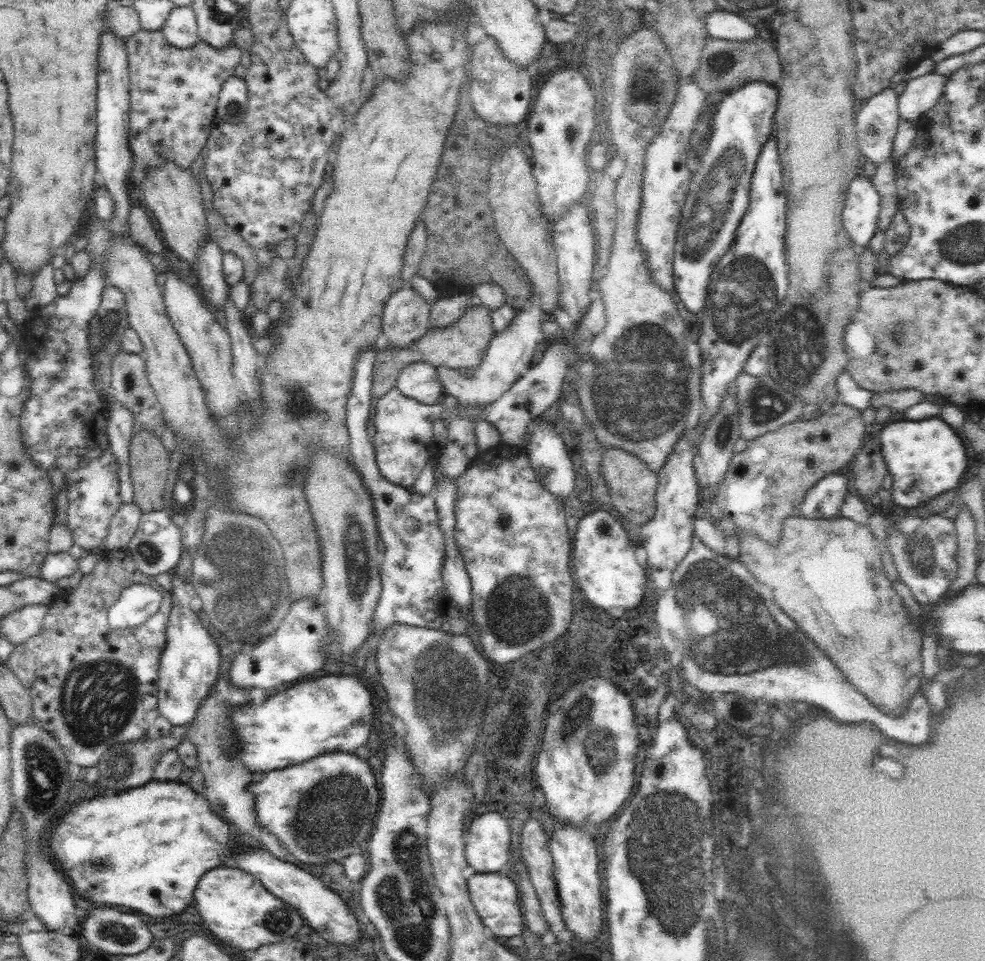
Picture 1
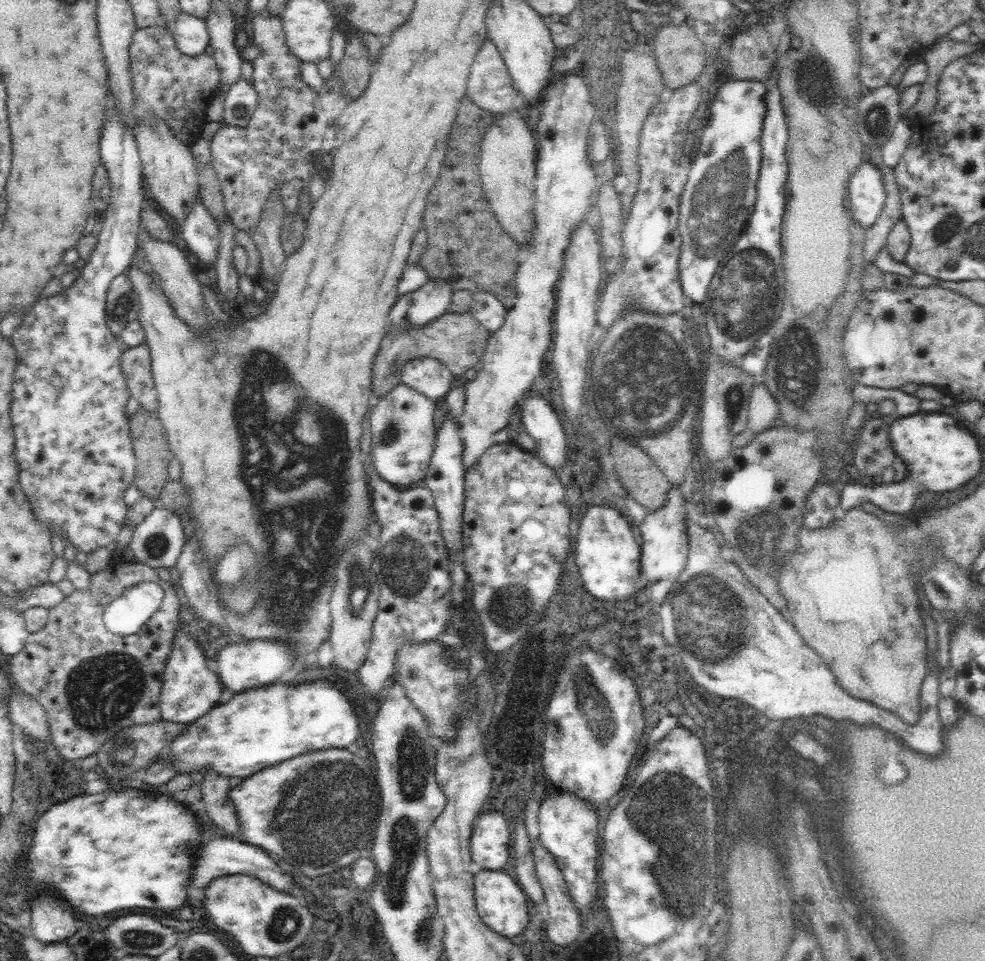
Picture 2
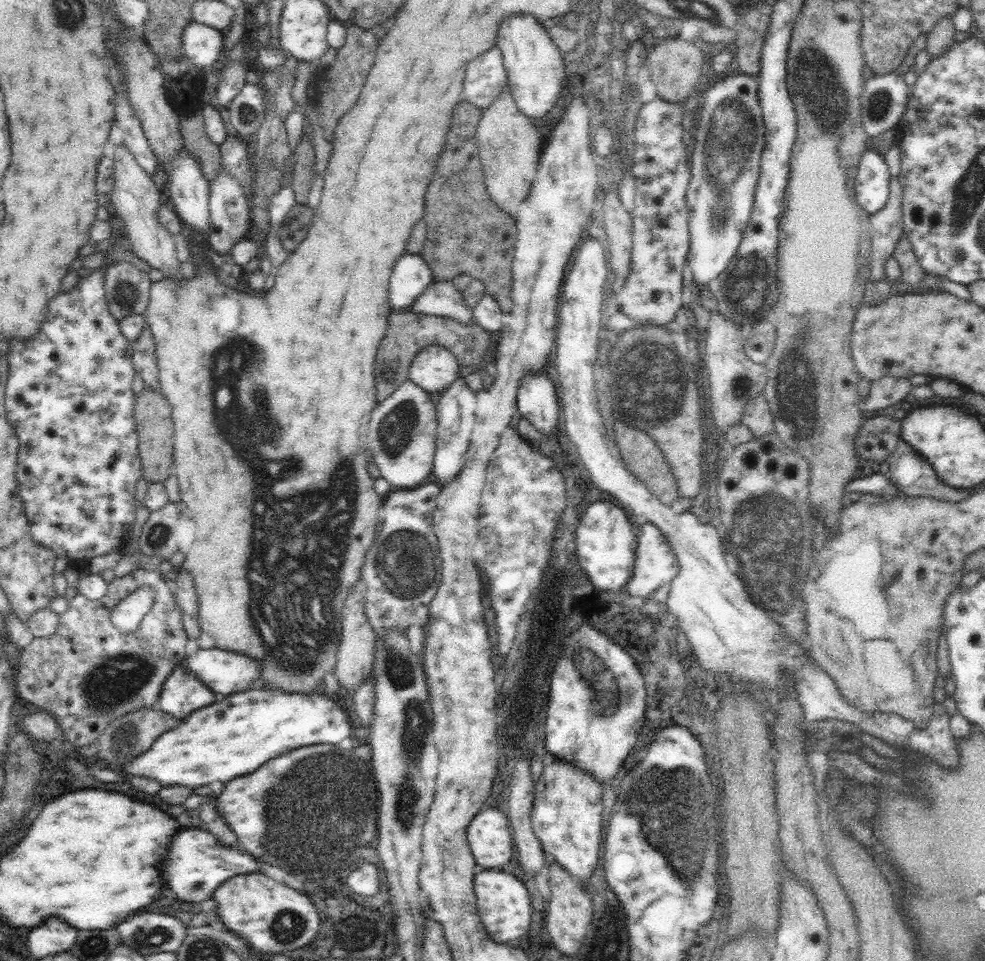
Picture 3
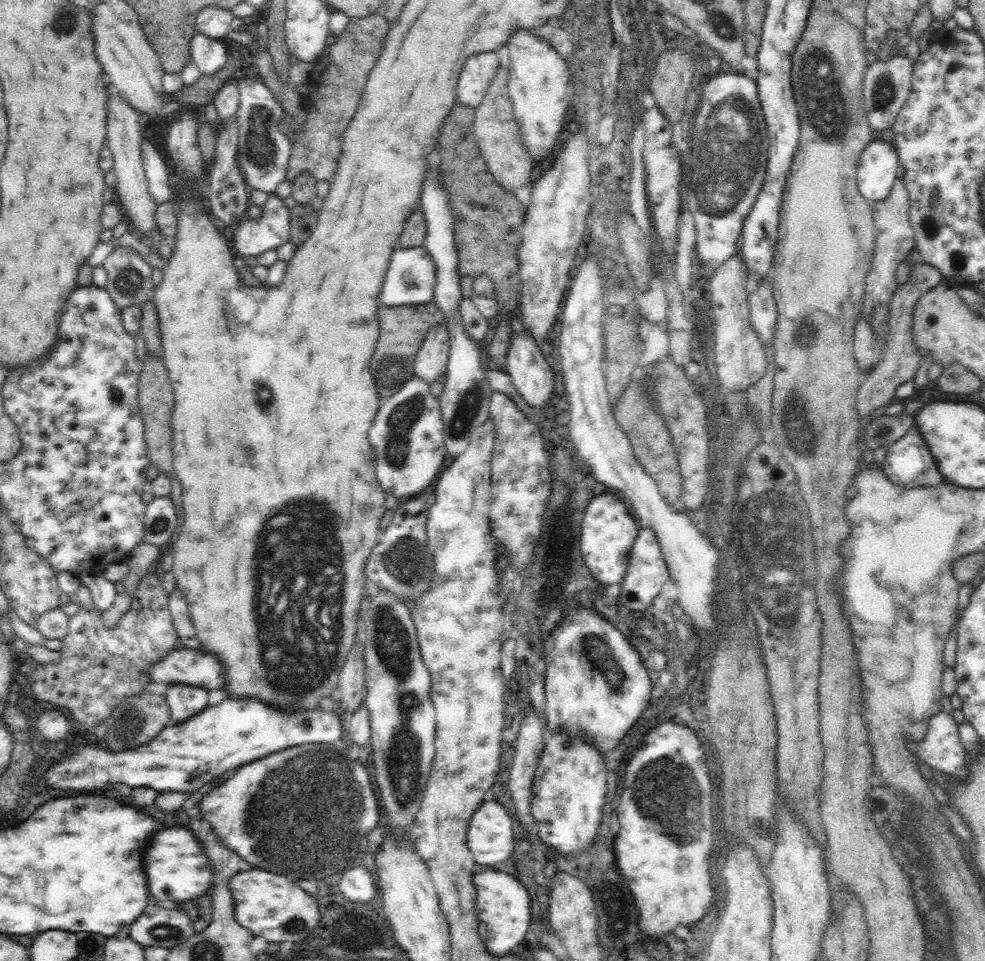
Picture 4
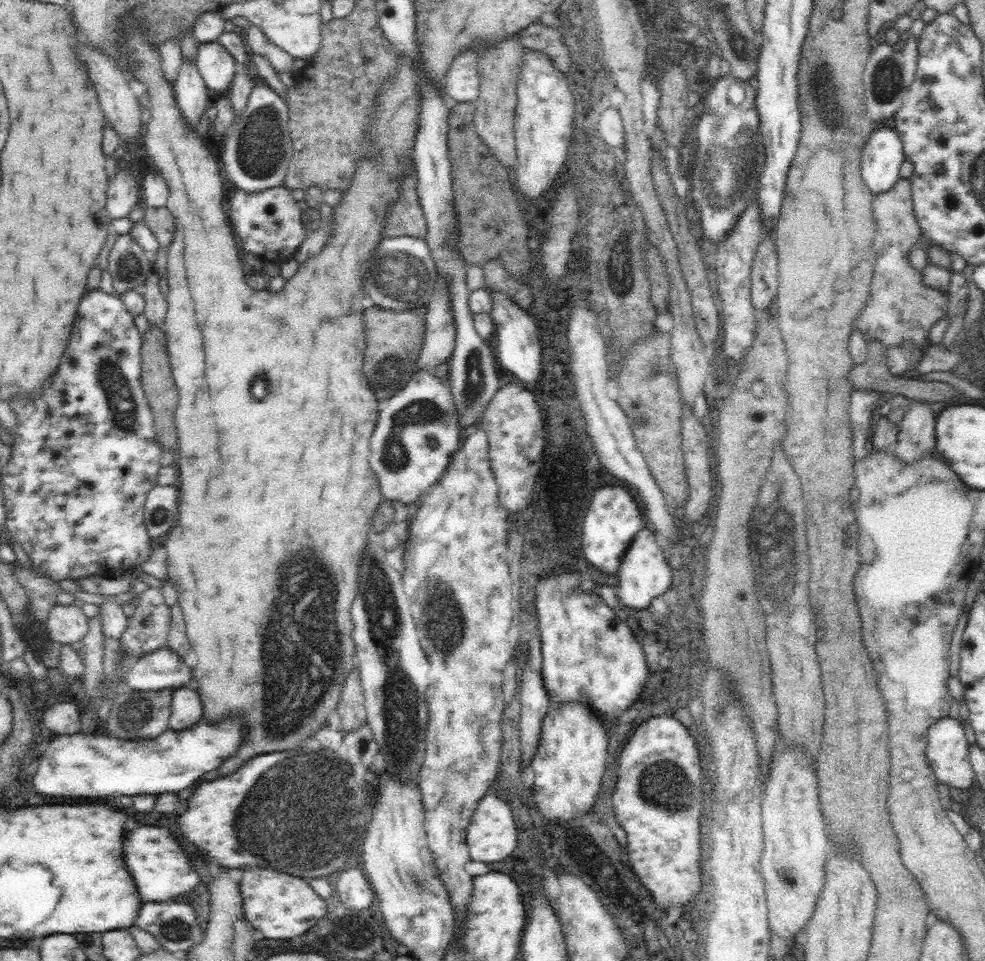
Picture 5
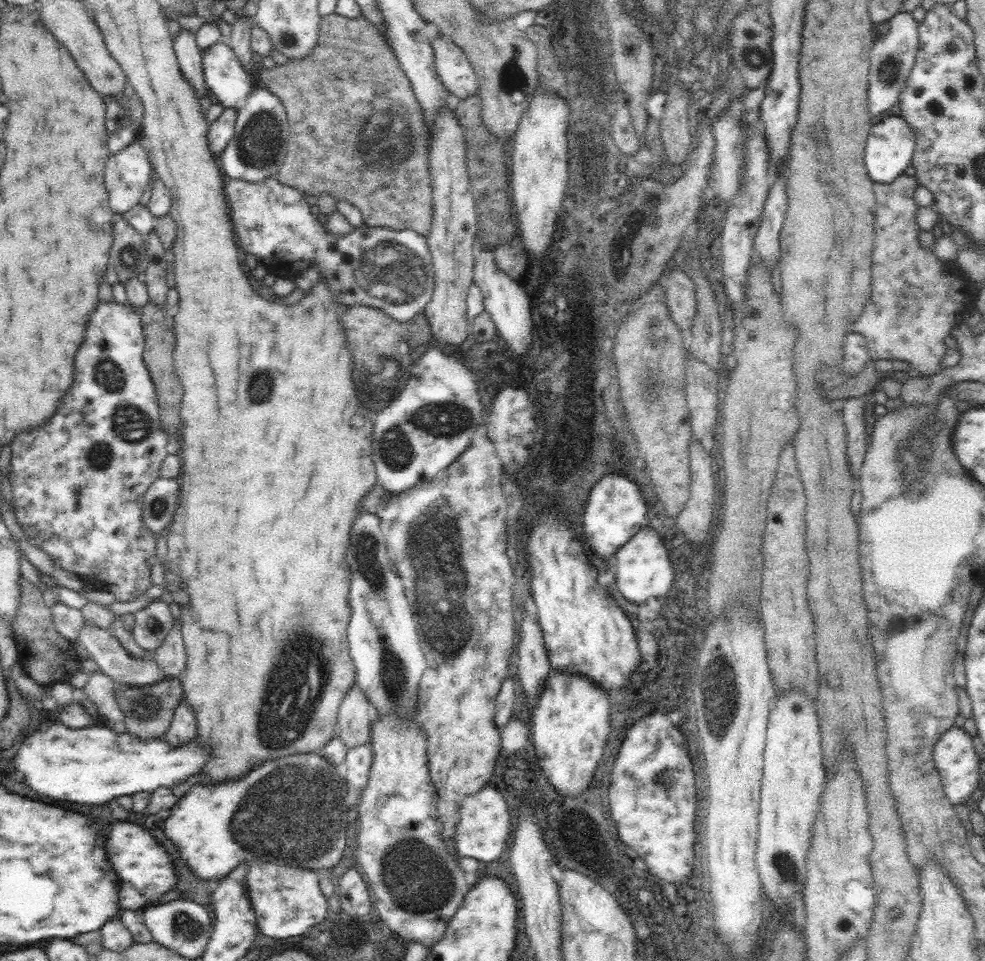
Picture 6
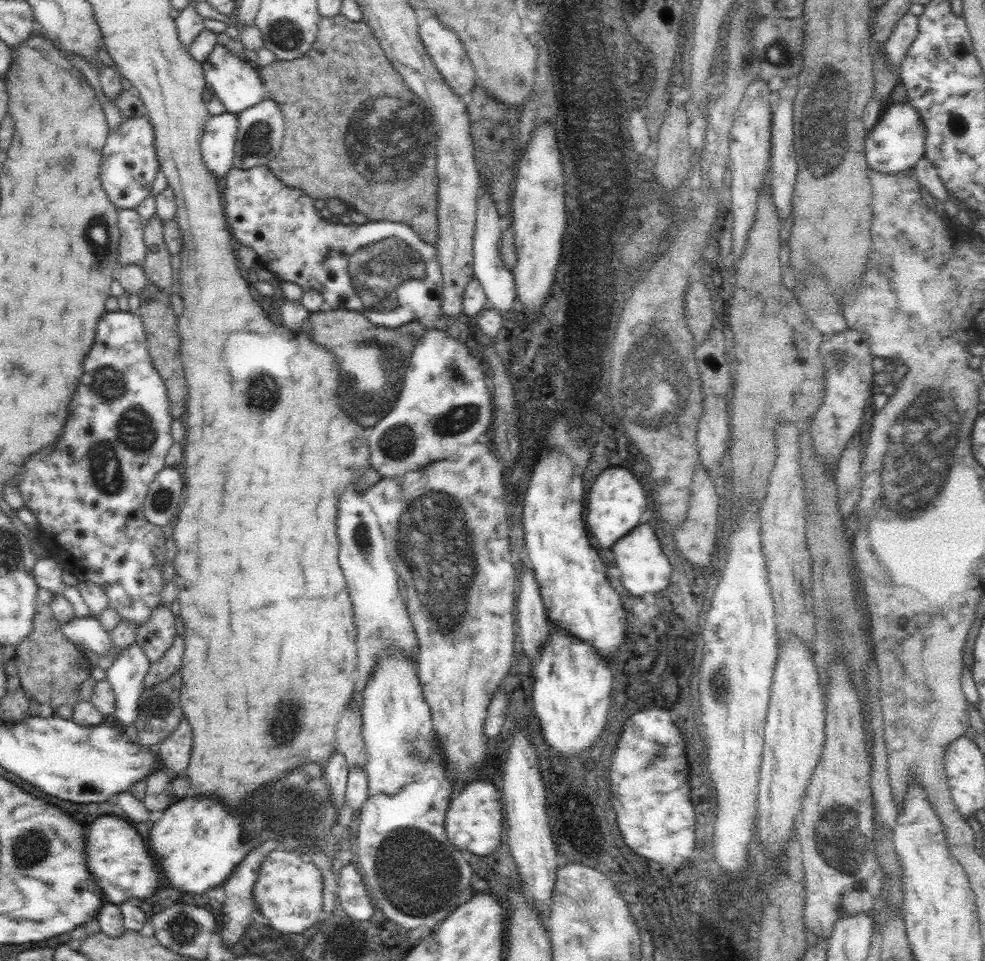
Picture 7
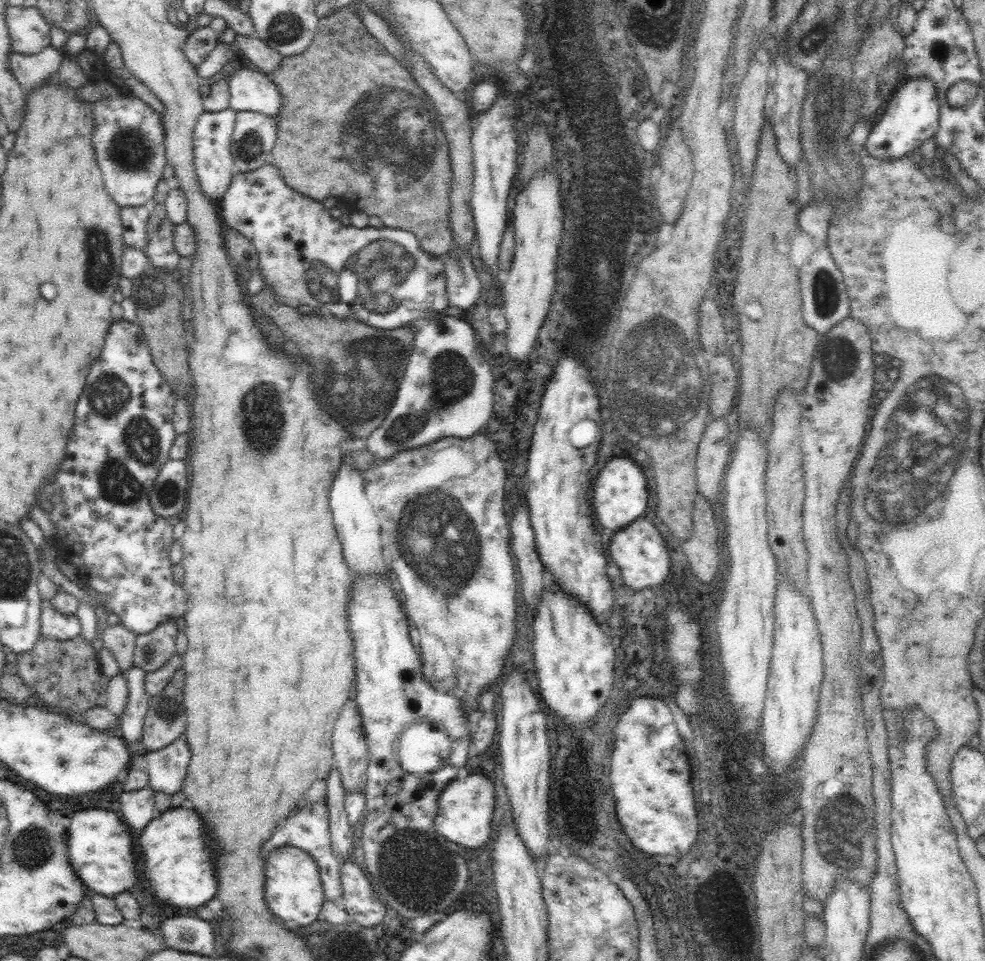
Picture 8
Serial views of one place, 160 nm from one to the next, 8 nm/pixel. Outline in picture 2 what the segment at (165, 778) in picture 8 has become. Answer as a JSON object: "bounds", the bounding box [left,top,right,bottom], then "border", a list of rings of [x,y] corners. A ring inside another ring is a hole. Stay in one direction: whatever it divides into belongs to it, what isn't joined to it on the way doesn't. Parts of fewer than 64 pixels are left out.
{"bounds":[159,626,224,724],"border":[[[178,626],[163,674],[159,700],[163,719],[180,724],[195,721],[218,704],[223,688],[224,686],[218,675],[208,668],[204,649],[202,649],[200,642],[184,632],[184,628]]]}

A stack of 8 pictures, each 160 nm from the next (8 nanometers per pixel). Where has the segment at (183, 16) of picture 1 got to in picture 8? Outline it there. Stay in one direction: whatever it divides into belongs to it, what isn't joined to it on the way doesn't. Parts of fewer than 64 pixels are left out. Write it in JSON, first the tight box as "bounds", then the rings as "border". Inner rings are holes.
{"bounds":[227,66,281,120],"border":[[[242,66],[227,82],[229,107],[236,113],[260,112],[279,120],[281,94],[268,74]]]}

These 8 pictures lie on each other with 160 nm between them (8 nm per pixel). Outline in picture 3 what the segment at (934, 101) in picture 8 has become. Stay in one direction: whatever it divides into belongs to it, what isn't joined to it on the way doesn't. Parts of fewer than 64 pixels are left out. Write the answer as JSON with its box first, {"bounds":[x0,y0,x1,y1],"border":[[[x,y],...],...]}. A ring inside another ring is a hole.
{"bounds":[854,147,891,215],"border":[[[872,147],[867,148],[860,157],[854,191],[858,204],[870,215],[878,212],[889,199],[891,178],[885,157]]]}

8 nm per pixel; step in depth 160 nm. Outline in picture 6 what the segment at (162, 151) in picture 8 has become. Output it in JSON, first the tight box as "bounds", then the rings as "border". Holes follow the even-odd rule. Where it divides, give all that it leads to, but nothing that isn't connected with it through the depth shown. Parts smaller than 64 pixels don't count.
{"bounds":[106,140,155,213],"border":[[[133,140],[125,150],[108,158],[106,188],[115,213],[128,212],[140,202],[140,196],[155,177],[148,152],[141,142]]]}

